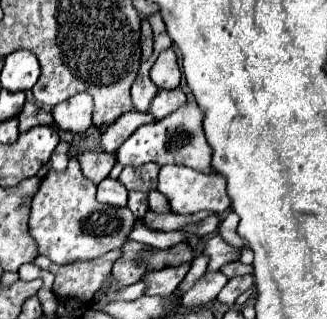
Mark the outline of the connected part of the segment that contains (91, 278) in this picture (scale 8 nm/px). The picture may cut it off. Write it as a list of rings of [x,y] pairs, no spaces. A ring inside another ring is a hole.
[[[109,251],[91,261],[73,261],[67,265],[55,265],[45,257],[37,257],[35,263],[41,269],[49,269],[55,275],[55,293],[59,297],[81,297],[85,303],[93,301],[95,291],[105,283],[111,273],[111,265],[121,257],[121,251]]]

